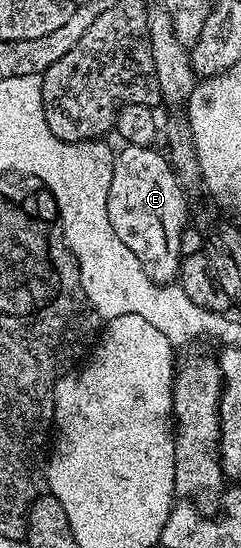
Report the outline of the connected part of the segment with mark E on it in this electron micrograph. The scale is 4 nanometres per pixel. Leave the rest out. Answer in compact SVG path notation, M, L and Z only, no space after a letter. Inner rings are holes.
M122 146L116 152L111 173L111 189L107 189L107 213L111 217L111 229L139 257L139 265L143 265L143 273L156 283L172 284L181 270L183 254L181 238L191 215L191 207L185 204L187 192L179 185L168 159L160 150L153 147Z

